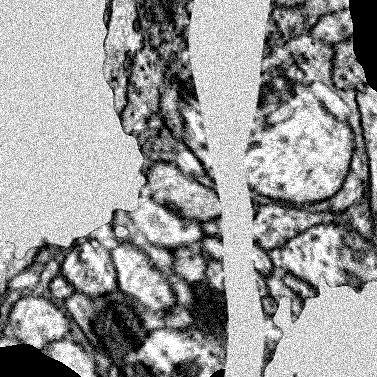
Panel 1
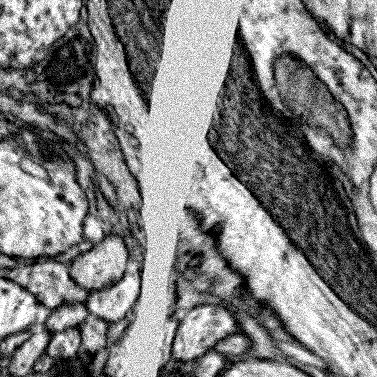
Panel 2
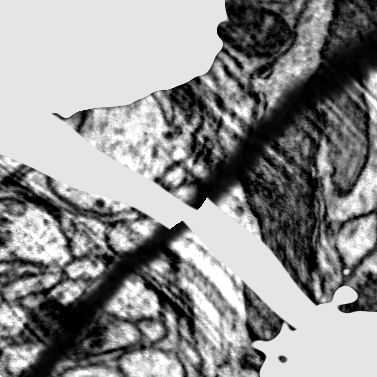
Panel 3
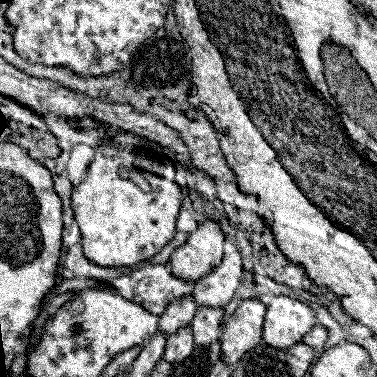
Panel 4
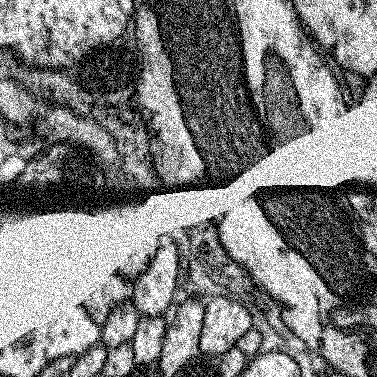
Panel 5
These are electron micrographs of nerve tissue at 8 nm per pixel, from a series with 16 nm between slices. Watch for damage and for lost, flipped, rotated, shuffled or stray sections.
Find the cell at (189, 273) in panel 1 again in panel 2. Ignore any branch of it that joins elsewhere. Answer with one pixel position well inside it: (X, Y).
(95, 334)

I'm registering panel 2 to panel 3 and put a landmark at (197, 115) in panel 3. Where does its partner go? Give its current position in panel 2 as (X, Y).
(68, 161)

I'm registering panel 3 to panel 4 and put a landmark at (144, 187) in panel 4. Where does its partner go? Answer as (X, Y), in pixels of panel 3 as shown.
(168, 118)

